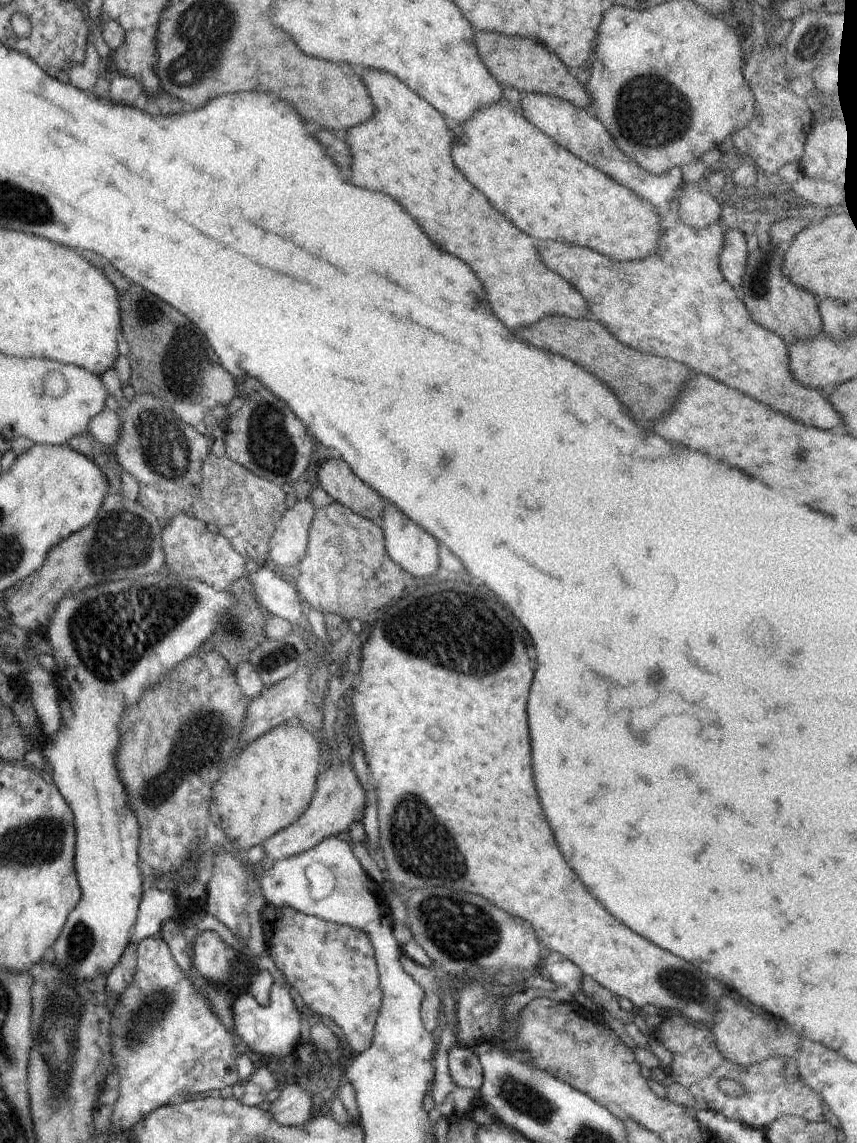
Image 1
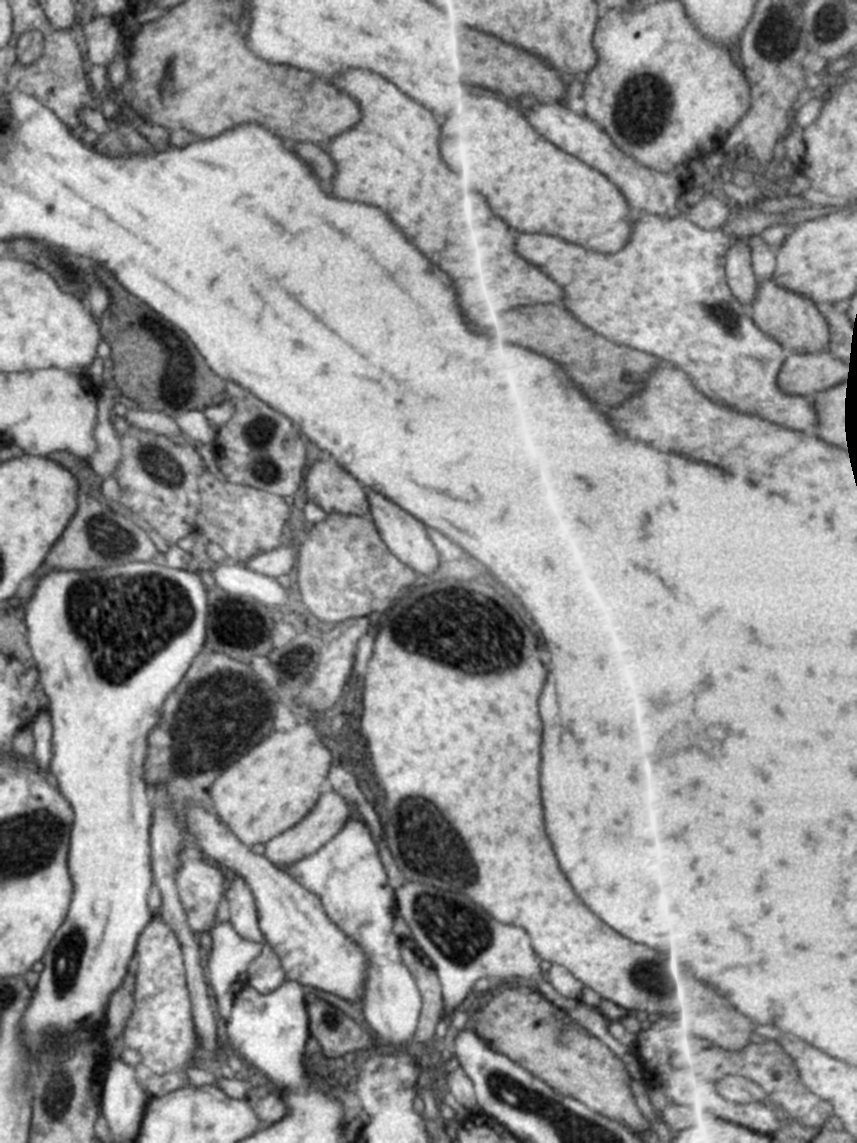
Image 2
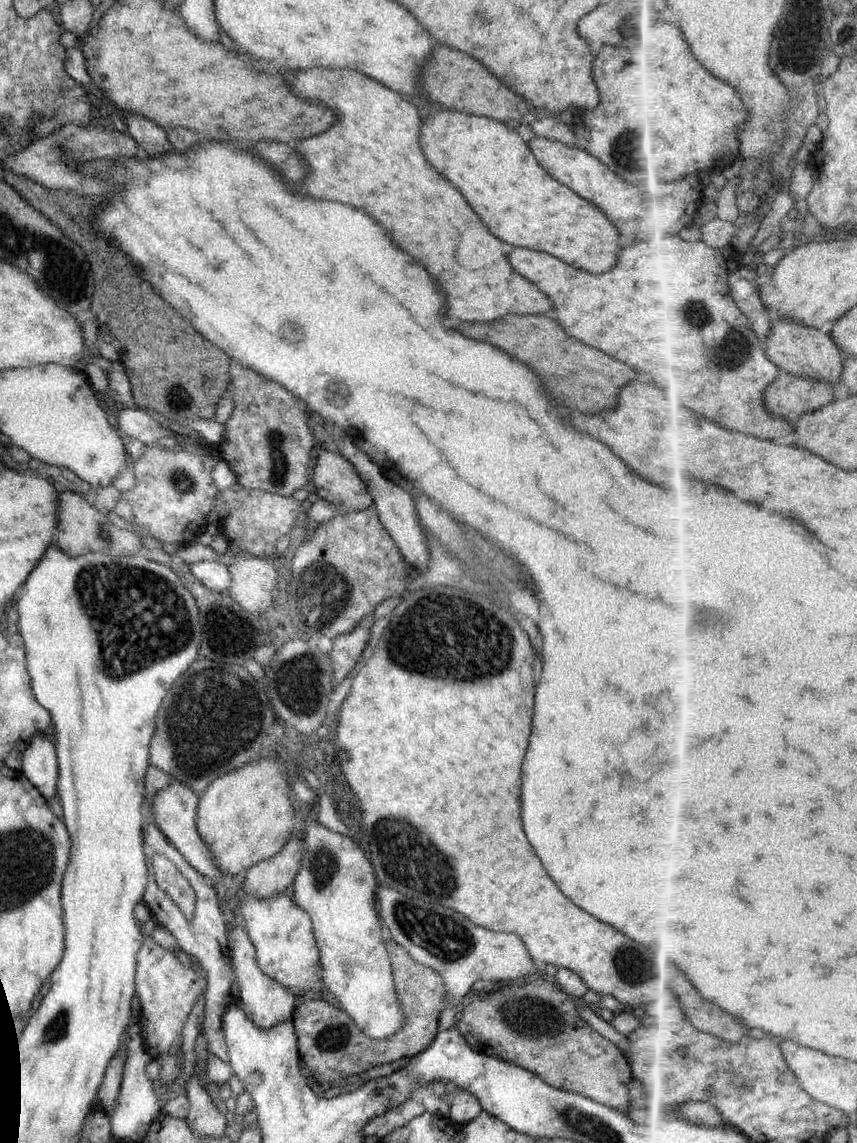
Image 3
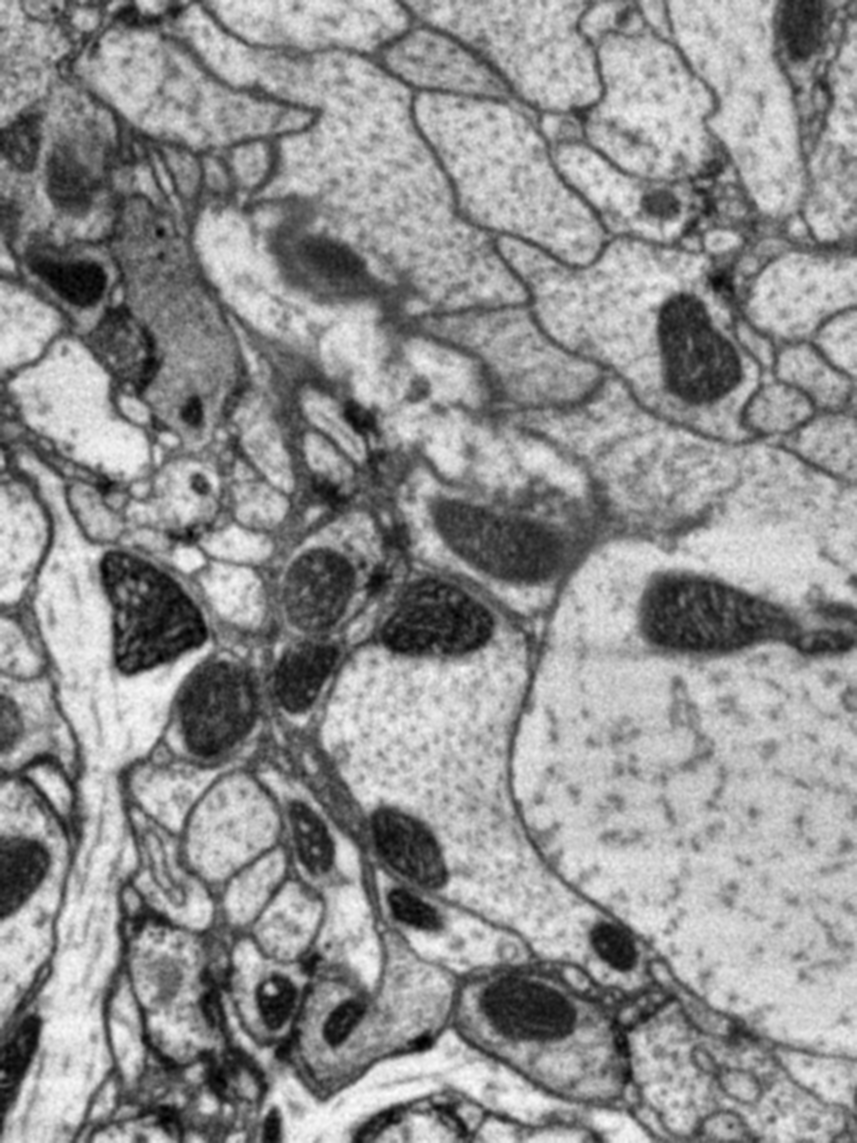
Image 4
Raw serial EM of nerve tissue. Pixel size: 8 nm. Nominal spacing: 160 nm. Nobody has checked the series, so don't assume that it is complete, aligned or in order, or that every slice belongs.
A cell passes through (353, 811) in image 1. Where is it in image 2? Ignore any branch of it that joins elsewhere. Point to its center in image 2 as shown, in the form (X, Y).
(330, 815)

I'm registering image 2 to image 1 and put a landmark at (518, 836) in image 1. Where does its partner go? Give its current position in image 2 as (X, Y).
(526, 841)

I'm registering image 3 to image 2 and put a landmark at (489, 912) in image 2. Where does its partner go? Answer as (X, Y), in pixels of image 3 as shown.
(485, 919)

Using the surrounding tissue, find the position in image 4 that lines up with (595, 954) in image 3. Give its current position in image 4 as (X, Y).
(599, 946)

